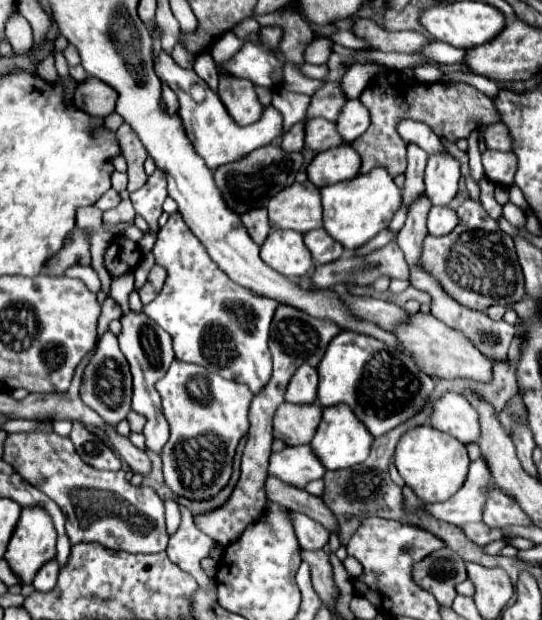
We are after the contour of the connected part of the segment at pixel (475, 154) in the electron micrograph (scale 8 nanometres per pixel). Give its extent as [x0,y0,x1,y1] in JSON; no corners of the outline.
[467,127,483,183]

